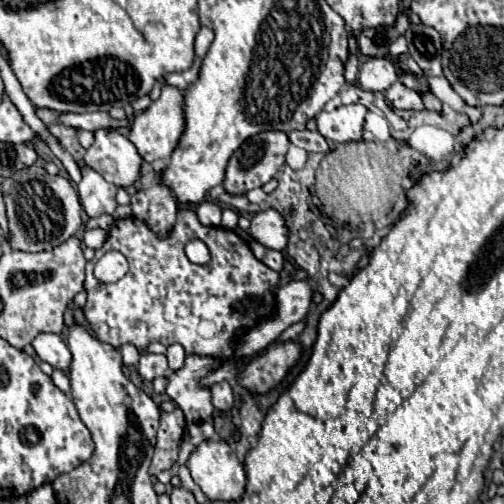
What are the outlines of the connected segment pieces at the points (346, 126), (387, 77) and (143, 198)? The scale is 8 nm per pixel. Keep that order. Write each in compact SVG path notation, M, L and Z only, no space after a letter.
M343 105L333 111L321 111L317 115L317 129L329 141L361 141L367 107Z
M387 57L381 59L367 59L357 77L357 85L365 91L385 91L397 81L397 73L393 63Z
M161 171L155 173L153 185L149 189L139 189L135 195L131 195L131 209L137 219L143 219L159 237L169 235L175 213L177 213L177 201L167 185L161 181Z

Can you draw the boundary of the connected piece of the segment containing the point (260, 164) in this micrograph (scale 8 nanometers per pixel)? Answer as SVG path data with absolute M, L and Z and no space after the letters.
M263 131L249 137L229 159L227 175L225 175L225 189L229 193L247 193L249 189L261 187L271 181L277 171L285 165L285 153L289 147L289 137L283 131Z

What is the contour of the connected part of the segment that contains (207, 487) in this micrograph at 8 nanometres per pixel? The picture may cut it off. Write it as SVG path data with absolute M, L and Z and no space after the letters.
M203 441L189 457L187 461L187 467L191 471L191 477L193 481L201 487L201 491L207 495L209 501L239 501L245 493L245 483L247 483L247 477L245 477L245 471L243 471L243 465L239 463L237 455L233 453L233 449L225 443L225 441Z

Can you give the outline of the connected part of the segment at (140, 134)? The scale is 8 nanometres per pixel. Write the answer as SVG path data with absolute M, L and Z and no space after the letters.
M165 85L161 91L161 97L149 105L149 109L135 115L131 129L129 129L129 141L137 147L139 155L153 163L157 159L165 159L173 153L177 147L183 131L185 131L185 109L183 109L183 91L171 85Z

